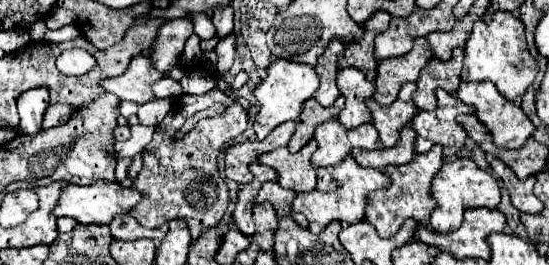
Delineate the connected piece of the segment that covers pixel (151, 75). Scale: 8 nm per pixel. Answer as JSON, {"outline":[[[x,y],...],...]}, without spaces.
{"outline":[[[135,55],[123,75],[103,79],[99,85],[105,91],[117,95],[121,101],[133,101],[137,105],[143,105],[153,99],[151,85],[161,77],[163,73],[157,71],[145,55]]]}

